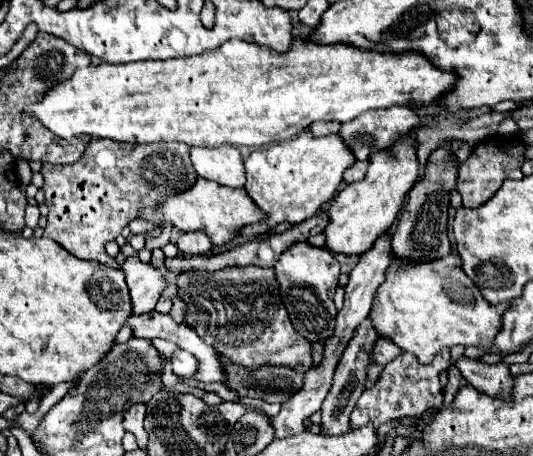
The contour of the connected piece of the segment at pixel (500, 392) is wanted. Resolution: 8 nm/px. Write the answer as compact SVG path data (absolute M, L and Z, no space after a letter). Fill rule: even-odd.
M460 356L456 360L456 368L462 372L466 382L476 390L490 396L510 396L512 374L504 362L486 364L480 358Z

